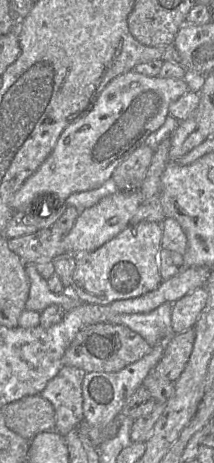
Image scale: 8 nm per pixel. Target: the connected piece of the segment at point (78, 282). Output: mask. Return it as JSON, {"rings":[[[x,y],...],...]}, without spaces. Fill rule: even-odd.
{"rings":[[[160,223],[129,224],[98,249],[74,255],[75,269],[69,287],[70,293],[82,303],[108,305],[155,290],[162,281],[158,259],[161,237]]]}

